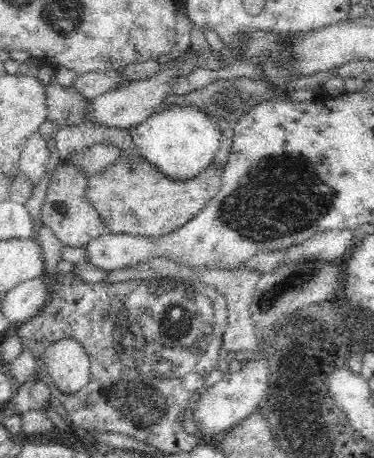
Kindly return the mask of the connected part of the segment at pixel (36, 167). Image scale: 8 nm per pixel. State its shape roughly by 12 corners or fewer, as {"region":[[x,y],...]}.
{"region":[[35,131],[21,149],[19,172],[34,185],[45,176],[48,142]]}

